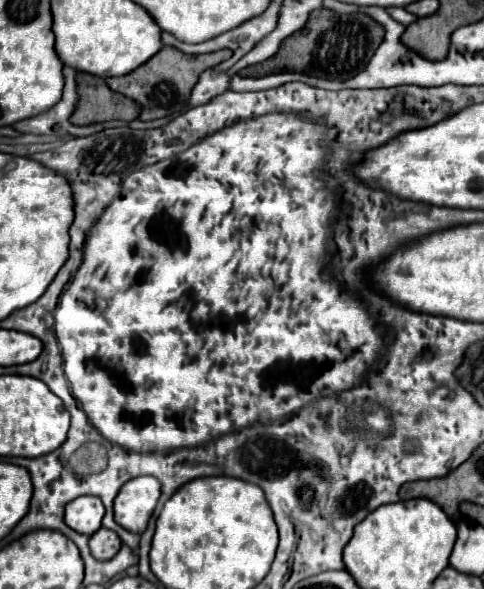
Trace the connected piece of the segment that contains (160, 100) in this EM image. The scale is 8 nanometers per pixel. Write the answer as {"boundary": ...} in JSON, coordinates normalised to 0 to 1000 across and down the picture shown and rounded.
{"boundary":[[[335,80],[310,104],[302,104],[281,121],[273,121],[256,131],[231,131],[219,138],[231,154],[252,158],[256,165],[269,165],[293,178],[293,195],[289,195],[293,205],[314,205],[314,202],[360,195],[364,171],[368,171],[368,192],[372,192],[384,182],[393,158],[397,158],[401,144],[409,141],[413,124],[467,104],[475,93],[479,93],[479,87],[471,87],[471,83],[455,83],[455,87],[442,87],[430,93],[384,93],[384,90],[368,87],[364,80]]]}

